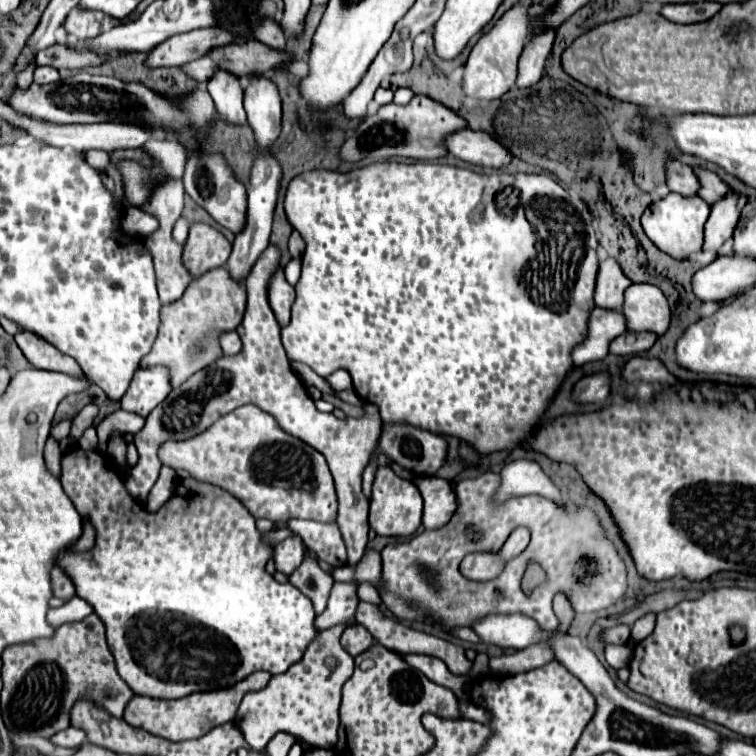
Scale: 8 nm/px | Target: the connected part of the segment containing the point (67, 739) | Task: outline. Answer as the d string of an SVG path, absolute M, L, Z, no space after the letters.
M68 727L60 733L56 733L50 741L54 741L56 745L62 745L62 747L80 747L86 741L86 733L76 727Z

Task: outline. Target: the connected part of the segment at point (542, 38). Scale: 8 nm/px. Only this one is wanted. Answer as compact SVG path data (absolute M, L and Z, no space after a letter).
M542 31L536 33L530 39L530 43L524 47L518 61L518 79L516 79L518 89L528 89L542 79L544 61L552 49L552 41L554 41L554 31Z

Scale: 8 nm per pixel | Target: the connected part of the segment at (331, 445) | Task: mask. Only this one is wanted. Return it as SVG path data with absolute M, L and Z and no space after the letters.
M268 245L258 257L258 261L254 263L252 273L248 273L246 277L248 305L246 305L244 321L238 325L238 335L242 339L244 349L232 357L222 355L212 365L194 373L188 381L176 387L158 407L152 409L152 413L146 417L146 425L138 431L138 435L134 435L134 445L138 445L140 459L128 471L124 485L136 501L144 503L158 479L160 461L156 449L160 447L160 443L168 439L188 439L192 435L198 435L220 417L234 411L236 407L254 403L260 409L274 415L284 431L296 435L298 439L312 445L316 451L320 451L326 457L338 498L336 521L346 537L344 541L352 565L364 555L366 549L366 537L370 529L368 499L362 495L360 483L362 483L364 463L368 463L368 455L372 455L372 447L376 447L376 439L380 437L382 419L378 407L372 403L364 405L364 415L358 419L356 417L338 419L334 417L334 413L320 413L316 409L314 401L304 391L304 383L292 371L288 357L284 355L284 347L280 343L280 325L268 303L268 285L272 275L278 271L278 267L280 267L280 247Z

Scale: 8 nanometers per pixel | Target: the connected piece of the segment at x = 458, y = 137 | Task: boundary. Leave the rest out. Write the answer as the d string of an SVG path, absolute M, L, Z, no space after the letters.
M460 129L450 135L446 135L444 145L448 153L460 161L480 165L480 167L504 167L512 161L512 155L494 141L488 133L472 131L472 129Z

